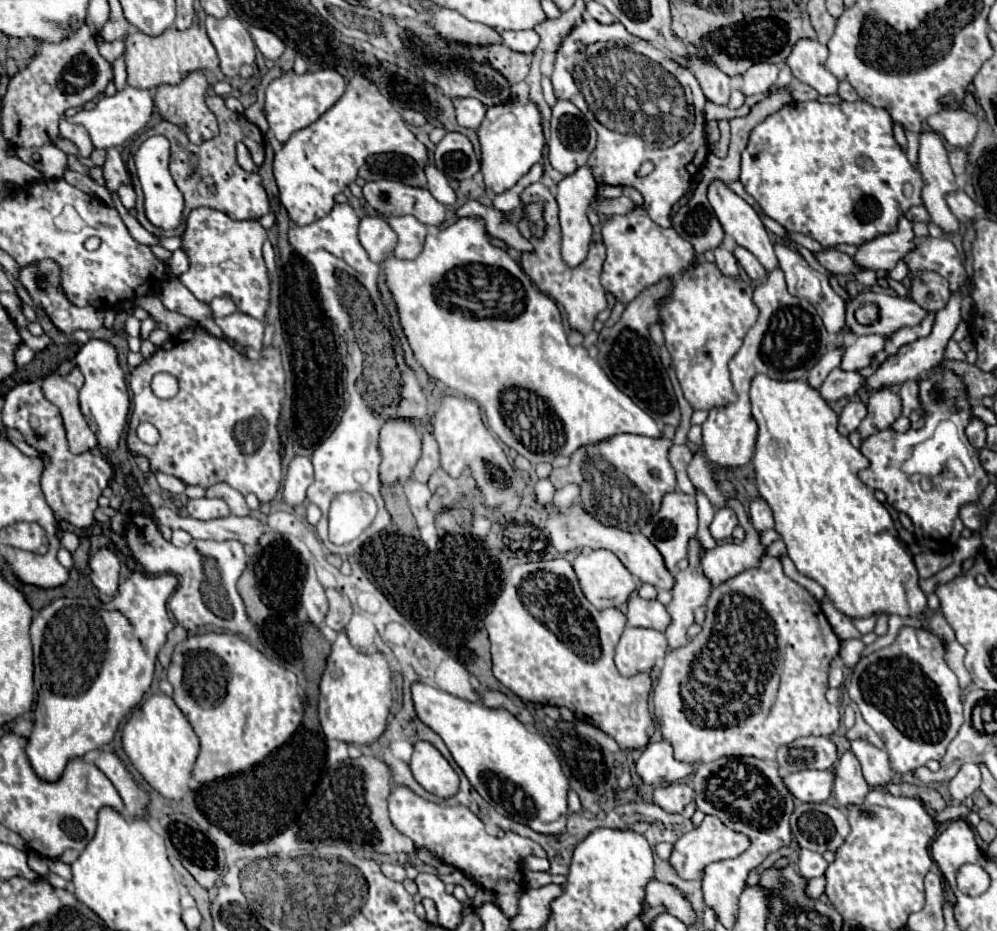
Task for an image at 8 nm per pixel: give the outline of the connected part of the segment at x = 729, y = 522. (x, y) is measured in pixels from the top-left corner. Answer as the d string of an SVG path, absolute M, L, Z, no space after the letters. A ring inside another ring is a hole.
M723 508L723 510L717 510L717 512L715 512L713 522L709 524L709 532L711 532L711 536L719 542L719 540L731 538L731 532L733 532L735 526L737 526L737 516L735 516L735 512L729 510L729 508Z

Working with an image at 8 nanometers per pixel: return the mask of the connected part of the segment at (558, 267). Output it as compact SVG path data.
M535 182L535 184L527 186L521 192L521 202L523 204L527 204L527 202L543 202L543 206L545 206L545 214L543 216L547 218L547 230L545 230L543 238L531 238L531 224L527 220L519 222L521 234L525 238L529 238L531 244L535 246L533 254L523 254L521 256L523 272L533 280L533 284L541 292L545 292L547 296L551 296L555 302L563 304L571 328L579 330L581 334L589 334L593 330L595 316L601 310L607 308L605 290L601 288L601 282L599 282L601 266L603 266L603 260L605 260L605 246L603 244L593 244L591 250L589 250L587 260L583 264L579 264L575 270L571 270L569 266L563 266L563 260L561 260L561 254L559 254L559 242L561 242L561 238L559 238L559 218L557 218L557 202L555 202L555 198L551 196L551 192L547 190L545 184Z

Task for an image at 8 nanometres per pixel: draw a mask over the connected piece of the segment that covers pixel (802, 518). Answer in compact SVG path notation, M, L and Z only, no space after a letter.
M763 374L755 376L753 384L751 384L751 406L753 406L753 416L759 424L759 438L757 438L757 448L753 454L753 468L755 468L755 482L759 488L759 494L767 500L767 504L773 510L773 518L775 518L775 530L781 534L785 546L787 546L787 556L793 560L795 568L799 570L799 574L813 578L815 582L819 582L825 588L825 594L829 596L831 604L845 614L847 618L869 618L873 614L897 614L897 616L907 616L907 618L921 618L929 606L927 606L927 596L925 592L919 588L919 574L917 568L913 564L913 556L907 550L907 546L899 540L897 528L893 524L891 514L885 510L885 506L873 496L873 490L867 488L861 480L859 480L859 470L867 468L869 462L867 458L853 448L853 444L843 438L837 432L837 414L829 408L827 402L823 402L823 398L819 398L817 390L811 390L811 386L807 386L807 382L801 380L793 380L793 382L775 382Z

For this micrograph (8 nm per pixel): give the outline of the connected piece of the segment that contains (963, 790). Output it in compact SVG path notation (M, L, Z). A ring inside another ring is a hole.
M963 764L959 774L949 782L949 792L955 800L963 802L969 798L975 790L979 790L981 784L981 772L975 764Z

